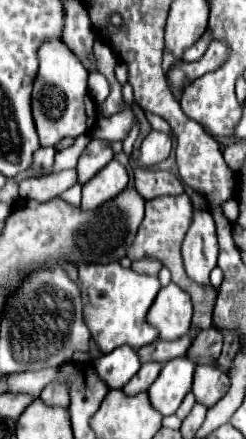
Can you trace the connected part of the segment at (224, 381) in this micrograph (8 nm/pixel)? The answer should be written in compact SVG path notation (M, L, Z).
M196 366L194 386L192 386L196 402L200 404L218 402L228 388L230 388L230 382L226 372L218 370L216 366Z

